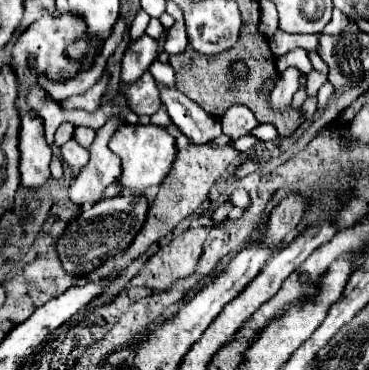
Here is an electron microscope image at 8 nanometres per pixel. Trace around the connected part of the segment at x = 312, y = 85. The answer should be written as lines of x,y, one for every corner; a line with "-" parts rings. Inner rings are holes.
312,69
312,71
306,75
306,89
308,89
308,97
316,95
318,89
324,85
324,81
326,81
326,75
324,75
322,71

